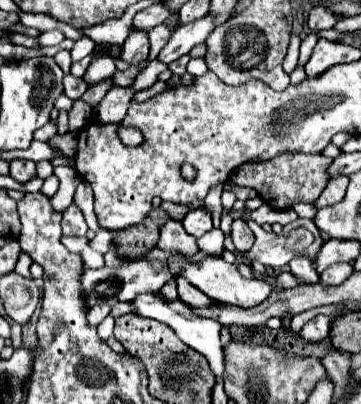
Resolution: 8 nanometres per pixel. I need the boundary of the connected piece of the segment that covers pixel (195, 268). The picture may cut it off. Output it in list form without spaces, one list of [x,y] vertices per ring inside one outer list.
[[[208,256],[200,264],[184,264],[182,276],[188,282],[192,282],[198,290],[202,290],[208,298],[212,298],[214,302],[226,302],[226,304],[234,304],[234,306],[240,306],[240,308],[252,308],[252,306],[264,302],[272,292],[270,284],[256,280],[256,278],[240,276],[236,264],[228,264],[218,256]]]

